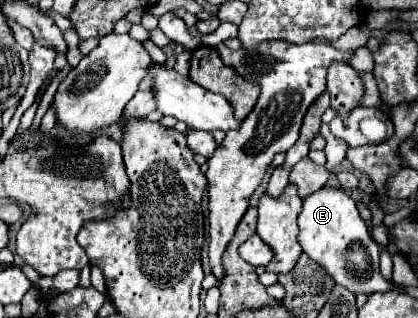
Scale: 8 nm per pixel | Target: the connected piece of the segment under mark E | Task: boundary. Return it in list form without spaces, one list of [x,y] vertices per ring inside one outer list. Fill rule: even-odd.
[[[322,187],[318,193],[312,193],[310,197],[304,197],[302,211],[298,215],[298,227],[300,227],[298,241],[304,249],[304,253],[308,253],[316,263],[320,263],[336,283],[344,285],[352,293],[362,291],[366,295],[376,293],[376,291],[388,291],[388,289],[394,287],[392,281],[386,281],[382,277],[380,267],[378,267],[378,259],[380,259],[382,249],[370,237],[370,229],[362,221],[358,209],[356,209],[356,201],[346,191],[334,189],[334,187]],[[354,241],[360,241],[366,247],[366,253],[370,257],[370,269],[366,271],[366,275],[356,275],[356,273],[348,271],[346,249]]]

